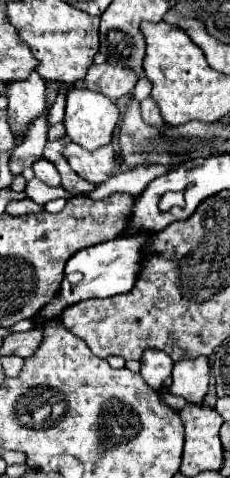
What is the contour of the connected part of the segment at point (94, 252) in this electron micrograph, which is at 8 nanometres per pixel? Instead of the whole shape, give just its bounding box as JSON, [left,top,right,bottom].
[34,234,150,326]

